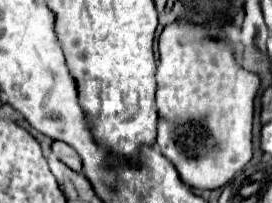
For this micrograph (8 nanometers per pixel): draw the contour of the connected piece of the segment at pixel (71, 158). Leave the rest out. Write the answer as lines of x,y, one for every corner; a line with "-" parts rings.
52,142
52,154
62,160
68,168
72,168
74,172
82,172
82,162
80,162
80,156
64,142

